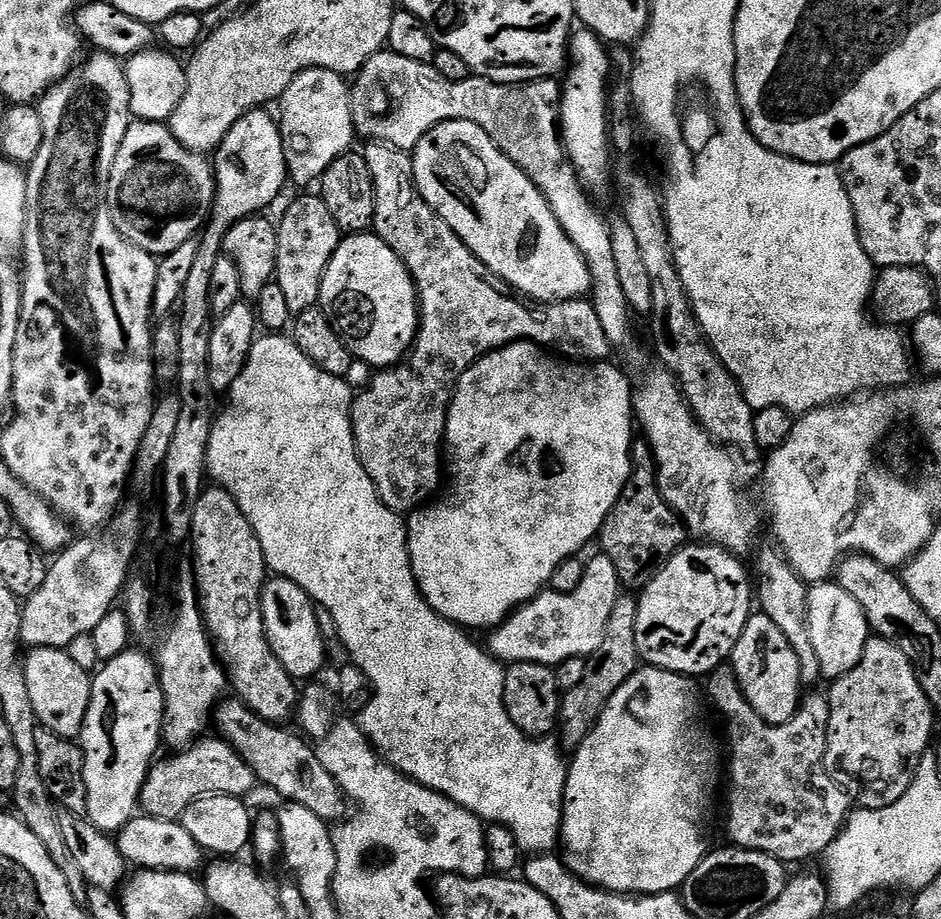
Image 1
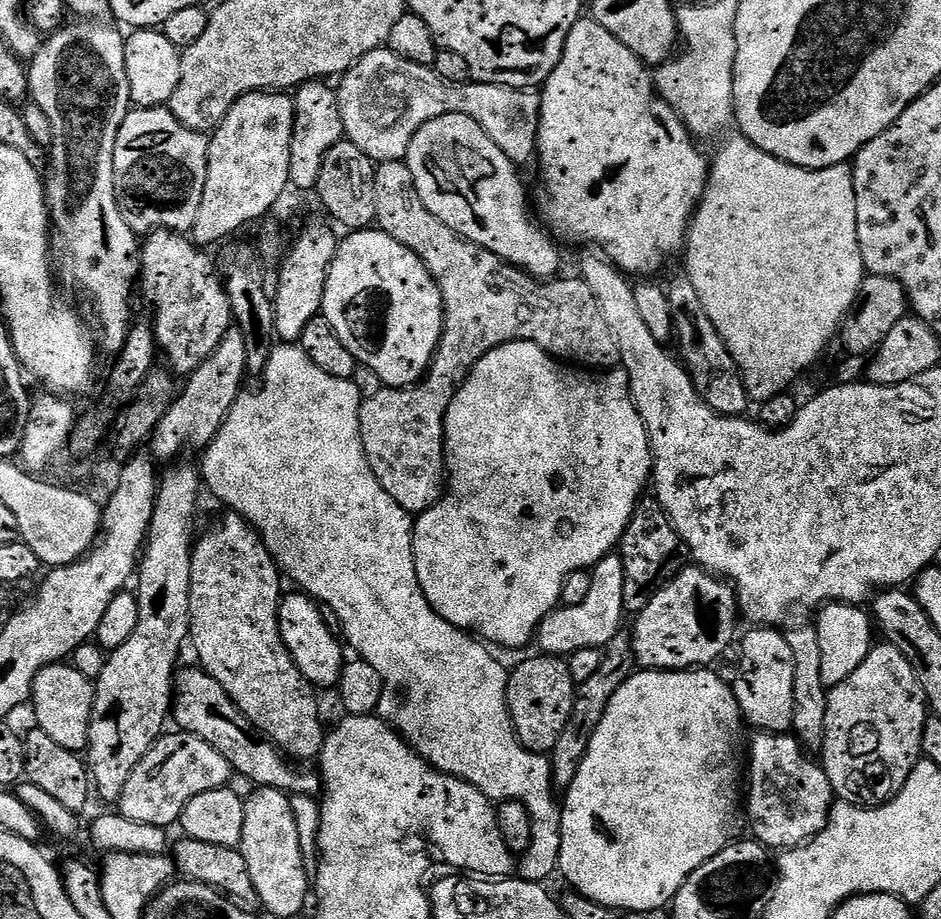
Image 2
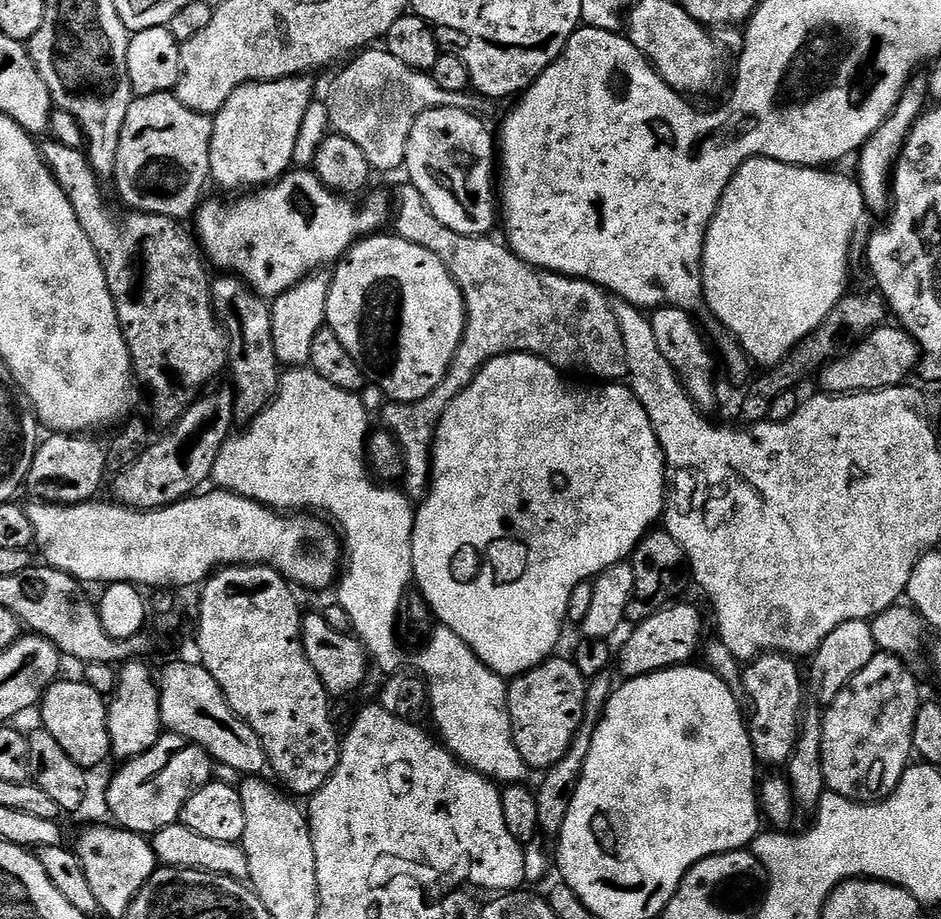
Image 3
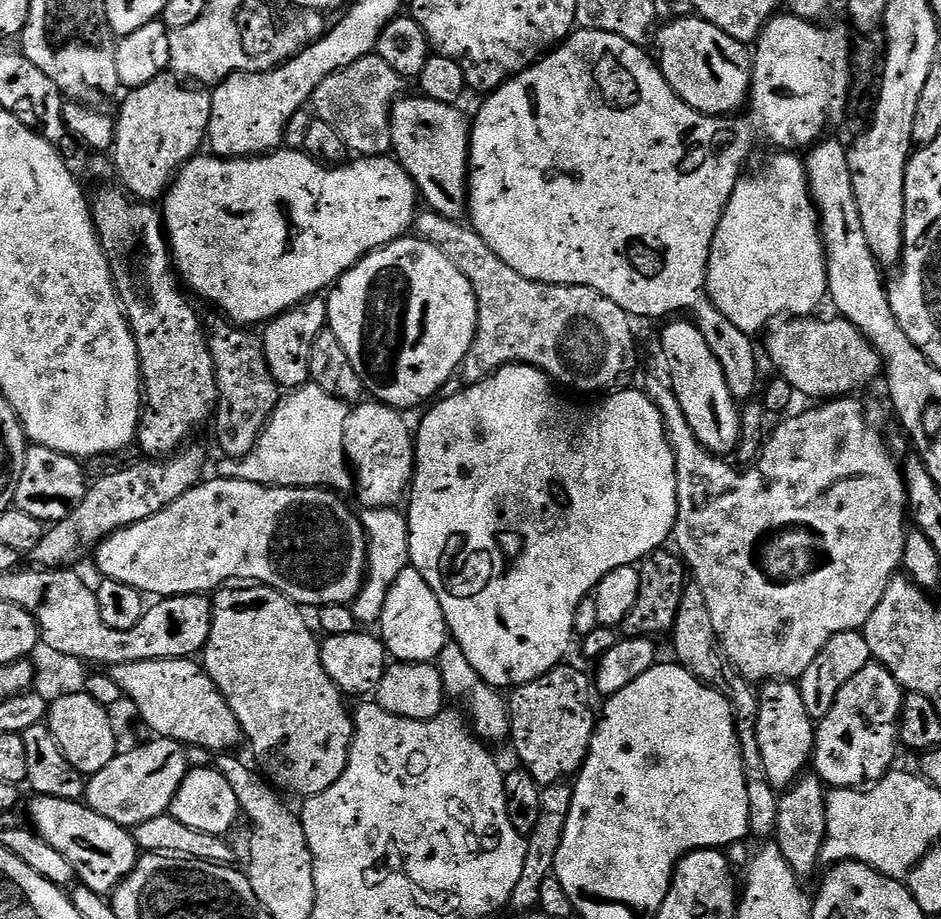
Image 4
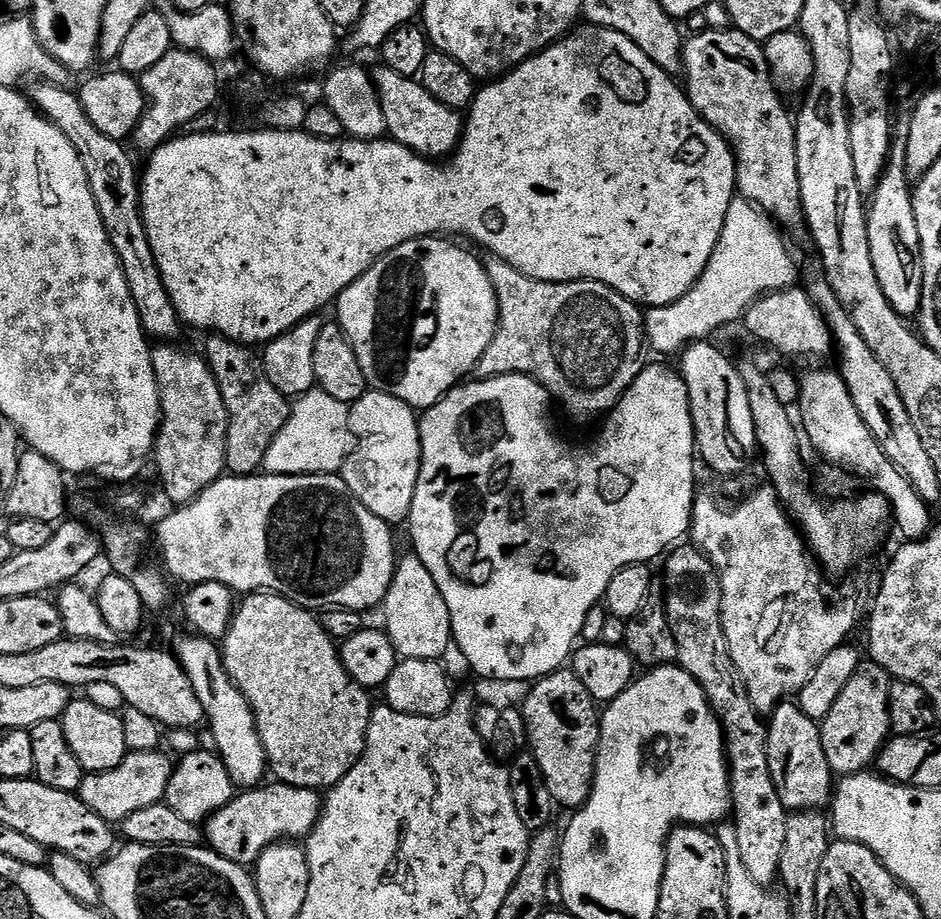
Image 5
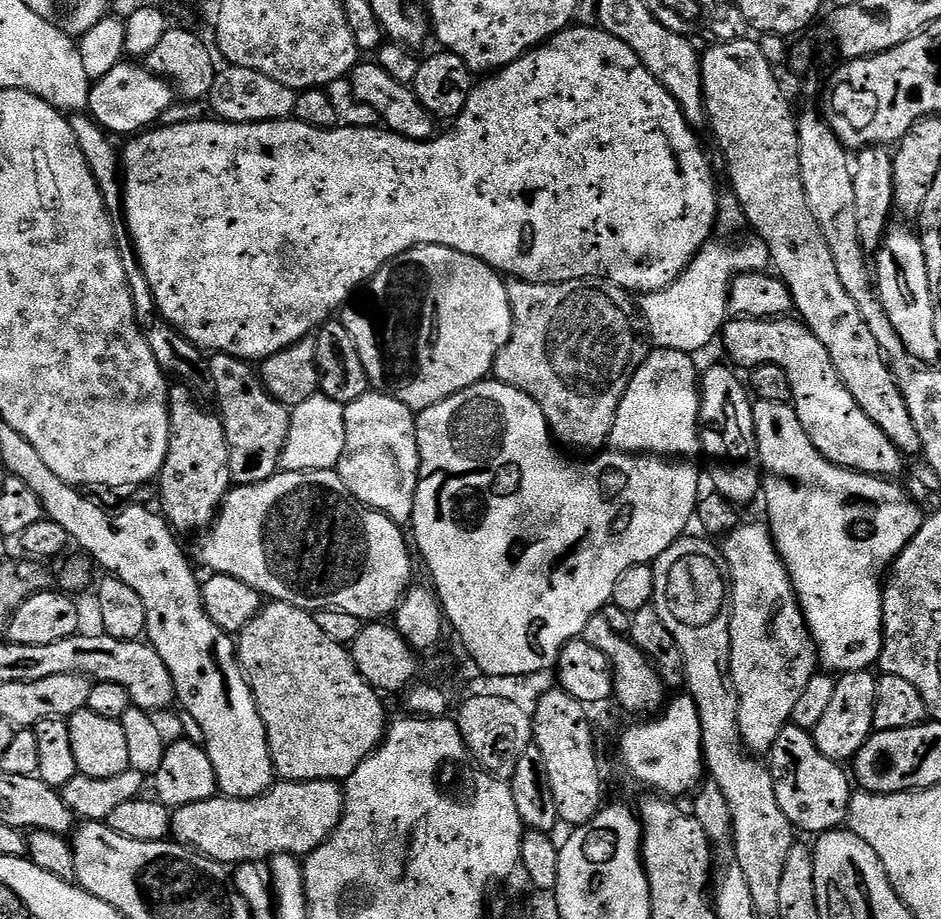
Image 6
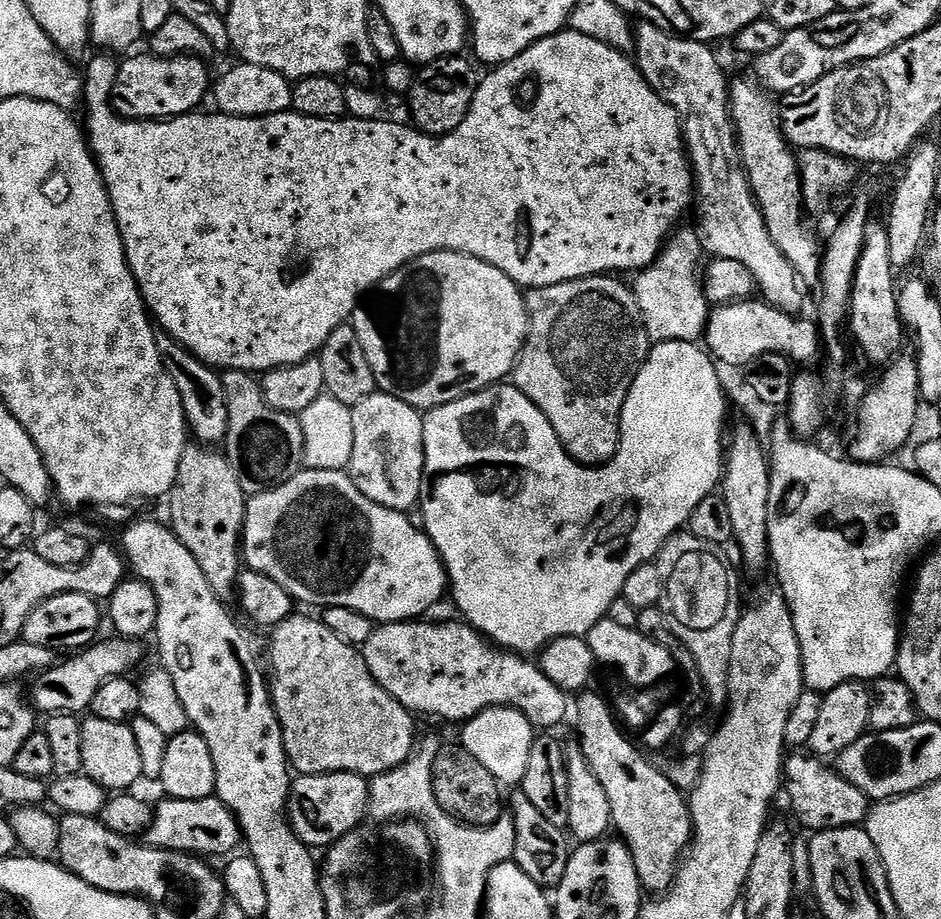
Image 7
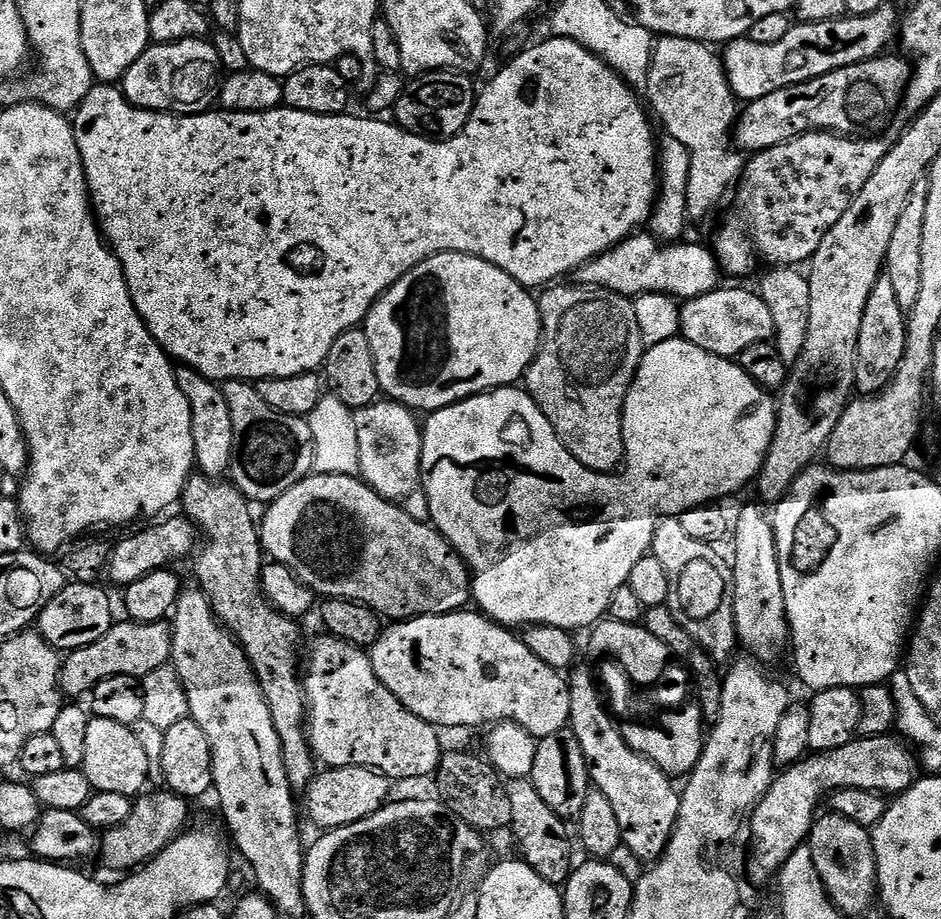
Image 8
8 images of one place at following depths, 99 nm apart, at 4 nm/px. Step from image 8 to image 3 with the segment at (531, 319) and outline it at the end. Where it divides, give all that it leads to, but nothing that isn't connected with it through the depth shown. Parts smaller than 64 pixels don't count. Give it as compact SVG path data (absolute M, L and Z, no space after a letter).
M373 234L364 237L362 240L357 240L351 250L335 265L332 272L330 298L328 299L327 327L332 328L334 334L338 334L338 342L342 342L342 346L346 346L346 350L350 350L350 358L354 358L354 362L360 364L365 377L369 381L376 380L377 386L388 395L387 399L389 401L398 404L418 402L418 398L426 398L426 394L430 394L434 390L434 386L438 386L438 382L442 382L442 378L462 342L462 334L464 333L464 295L460 287L456 285L456 280L450 274L448 267L442 263L435 252L426 250L409 240L403 240L398 235L384 235Z

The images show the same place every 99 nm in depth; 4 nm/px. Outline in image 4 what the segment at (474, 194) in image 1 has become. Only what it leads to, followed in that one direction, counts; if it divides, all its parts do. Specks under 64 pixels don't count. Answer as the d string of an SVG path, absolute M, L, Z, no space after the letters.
M405 95L392 107L392 152L412 176L429 209L451 220L463 221L470 212L470 124L454 104L434 102L429 96Z

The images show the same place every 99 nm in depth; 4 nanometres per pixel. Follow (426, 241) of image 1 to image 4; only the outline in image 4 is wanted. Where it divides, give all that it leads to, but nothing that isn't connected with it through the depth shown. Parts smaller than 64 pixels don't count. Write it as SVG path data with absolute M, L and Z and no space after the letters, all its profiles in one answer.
M431 210L421 211L419 215L417 215L414 232L419 239L429 240L434 246L441 248L441 250L460 267L462 274L466 274L466 278L472 284L472 289L476 294L476 301L478 302L478 326L476 327L476 337L462 365L462 376L465 376L465 381L467 381L468 384L476 384L478 381L484 380L488 376L493 376L498 369L504 368L507 364L529 364L545 372L545 374L555 381L557 385L565 384L566 387L573 388L576 392L600 392L596 394L604 394L609 390L615 389L617 385L619 385L616 383L618 383L627 372L635 370L636 336L632 333L632 324L634 324L633 317L629 316L626 310L622 310L622 306L614 306L614 302L610 302L610 298L598 294L598 290L587 288L586 286L543 284L542 282L534 282L533 280L522 278L522 274L518 274L518 270L510 270L510 266L506 266L506 262L502 262L502 258L498 258L498 254L494 254L494 250L490 250L490 246L486 246L486 242L479 236L475 228L459 220L451 220L445 216L439 216L437 212Z

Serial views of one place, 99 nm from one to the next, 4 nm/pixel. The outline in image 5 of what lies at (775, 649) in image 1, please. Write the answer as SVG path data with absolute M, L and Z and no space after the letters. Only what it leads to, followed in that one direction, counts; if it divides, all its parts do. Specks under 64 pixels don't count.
M785 702L767 717L766 727L770 774L785 808L792 812L827 809L834 795L834 773L826 762L826 750L822 750L820 724L806 718L799 703Z

